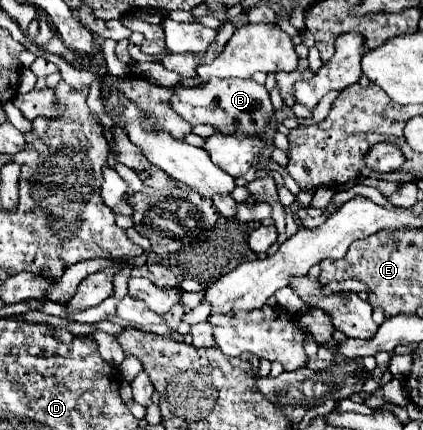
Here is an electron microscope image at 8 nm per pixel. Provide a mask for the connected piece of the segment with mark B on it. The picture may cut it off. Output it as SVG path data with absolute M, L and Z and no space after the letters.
M182 79L178 85L170 87L174 93L170 97L170 107L186 119L190 125L208 123L222 133L244 133L258 135L264 131L266 123L272 119L272 103L264 85L254 83L252 79L212 79L206 85L198 85L200 81Z

